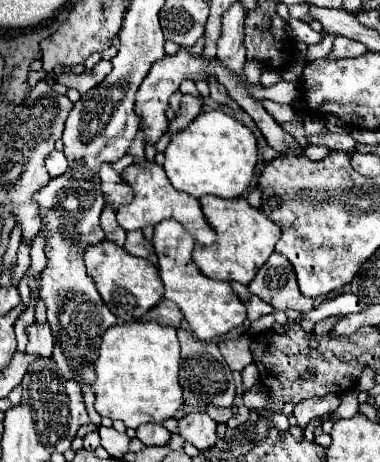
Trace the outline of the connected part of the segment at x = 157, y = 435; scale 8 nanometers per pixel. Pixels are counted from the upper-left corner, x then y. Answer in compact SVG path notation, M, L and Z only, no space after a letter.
M144 424L142 428L136 430L136 438L142 440L146 446L164 446L170 440L170 432L164 426L156 424Z

